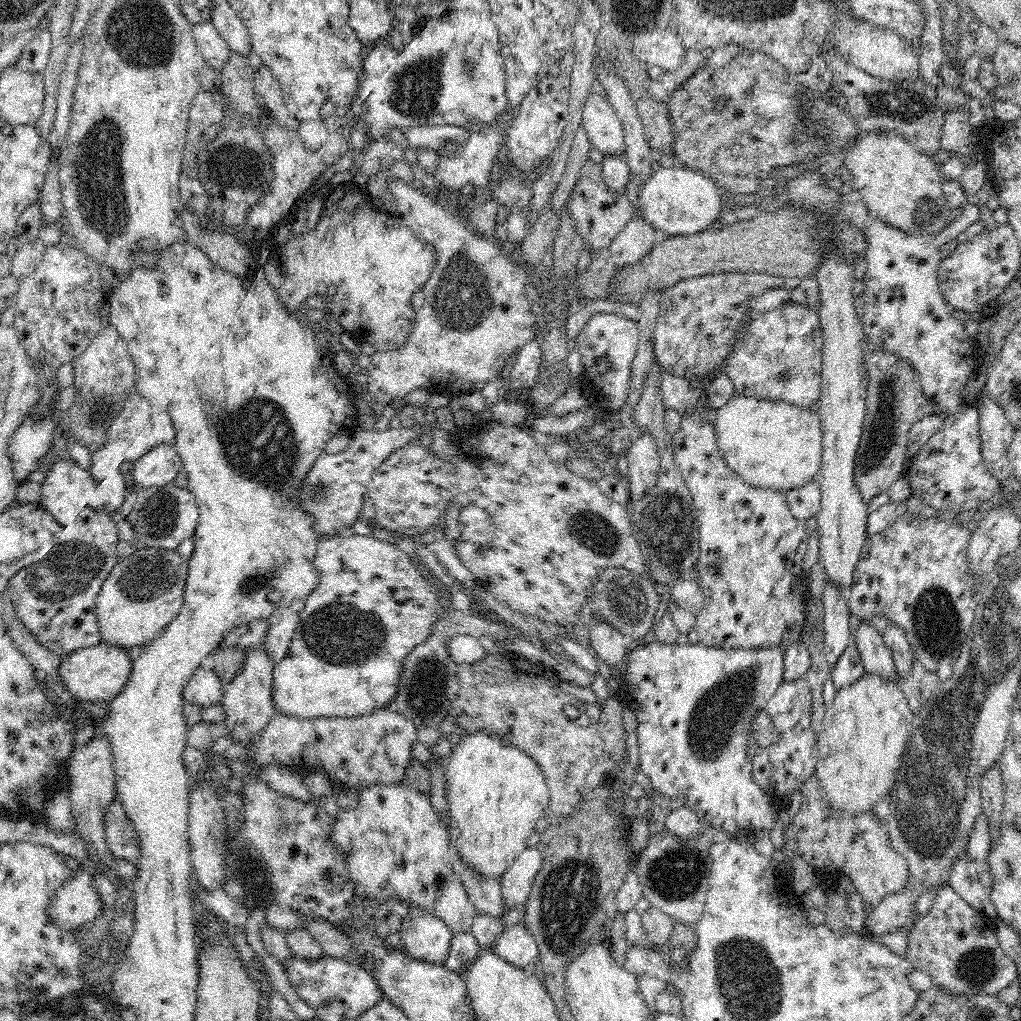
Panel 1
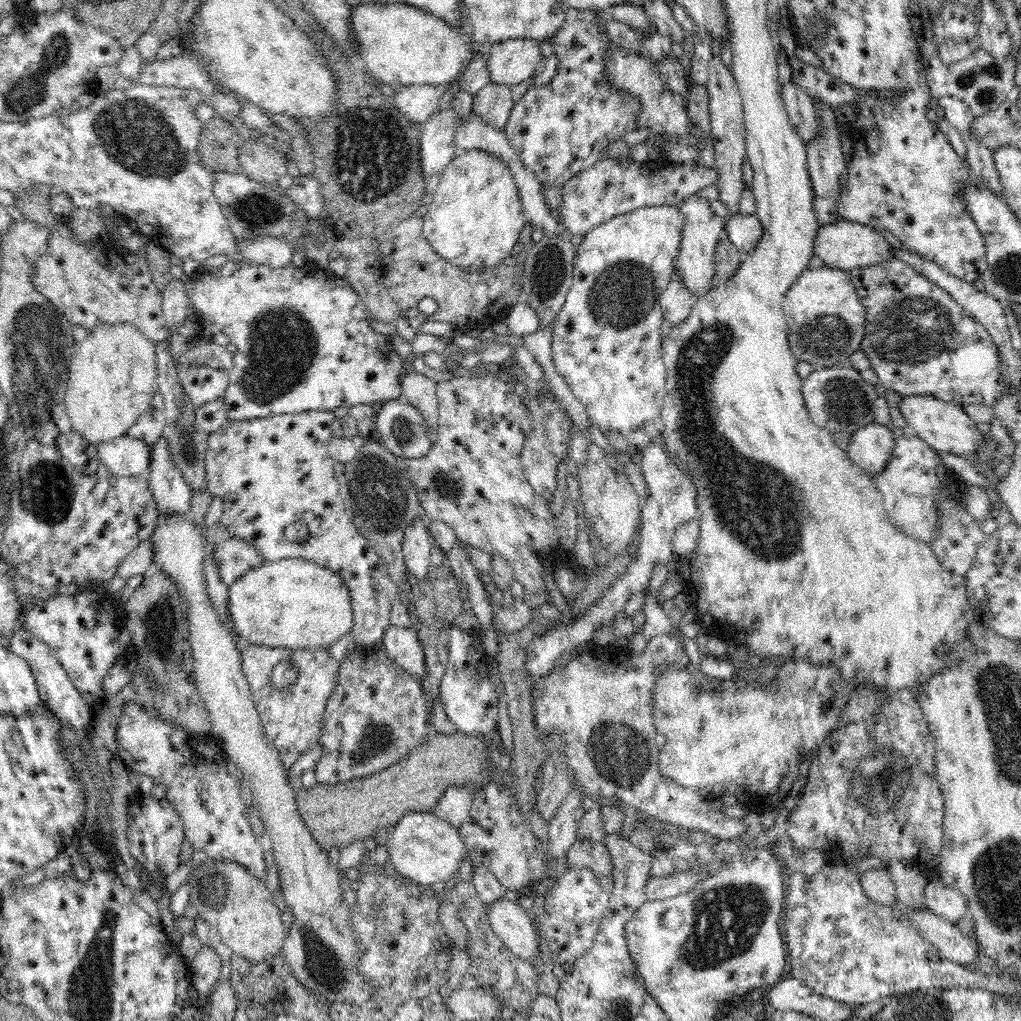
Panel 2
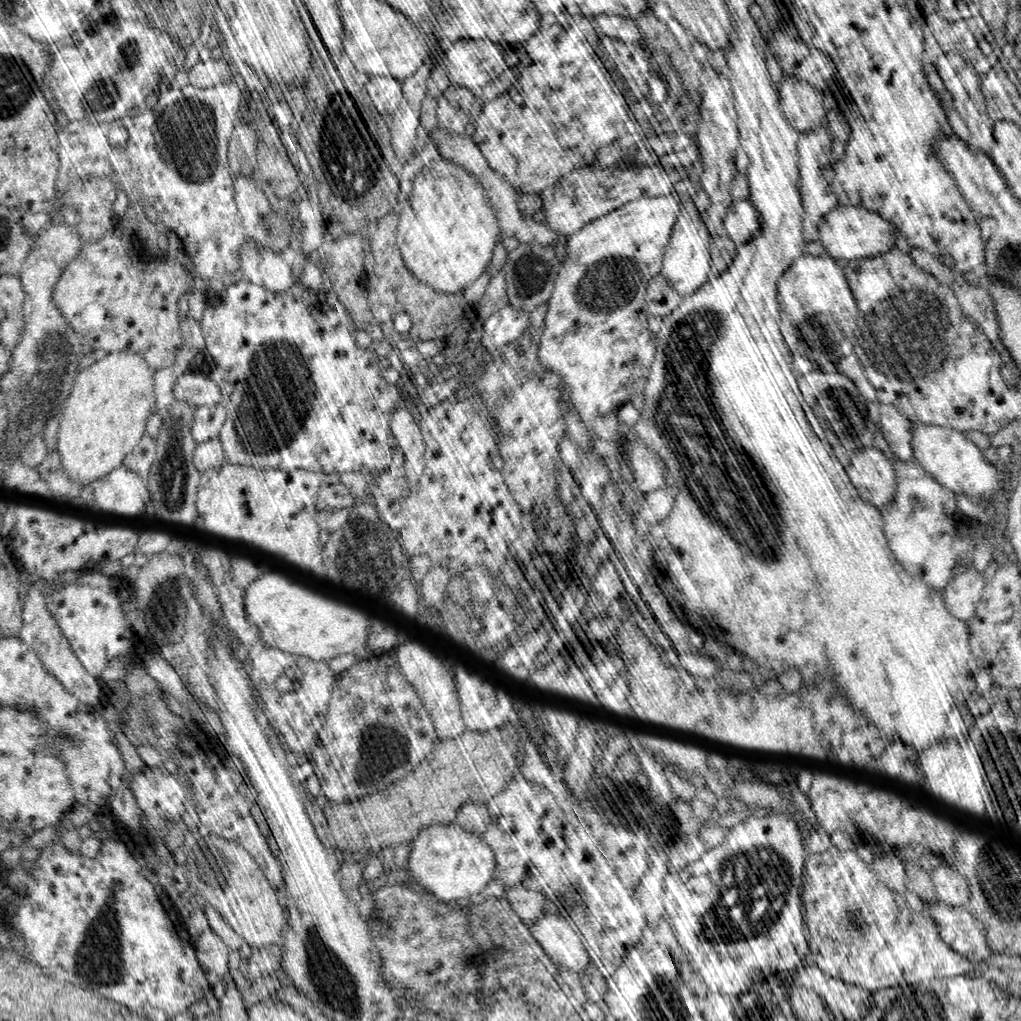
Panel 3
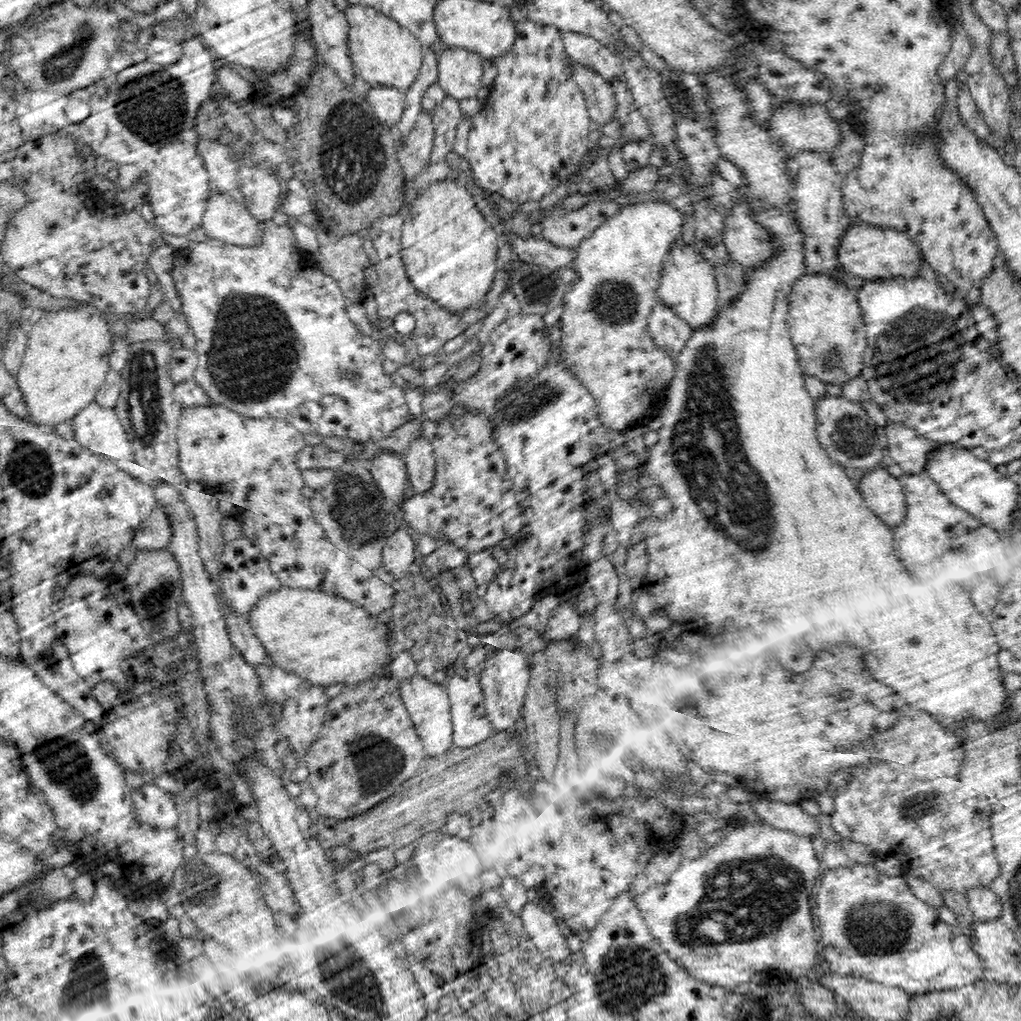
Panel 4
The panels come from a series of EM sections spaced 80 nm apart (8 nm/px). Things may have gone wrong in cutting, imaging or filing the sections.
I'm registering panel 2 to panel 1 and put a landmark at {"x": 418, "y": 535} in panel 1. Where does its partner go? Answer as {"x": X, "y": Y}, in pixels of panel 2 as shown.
{"x": 576, "y": 440}

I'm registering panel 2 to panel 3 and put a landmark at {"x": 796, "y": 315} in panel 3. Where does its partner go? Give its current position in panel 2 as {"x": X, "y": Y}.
{"x": 805, "y": 324}

